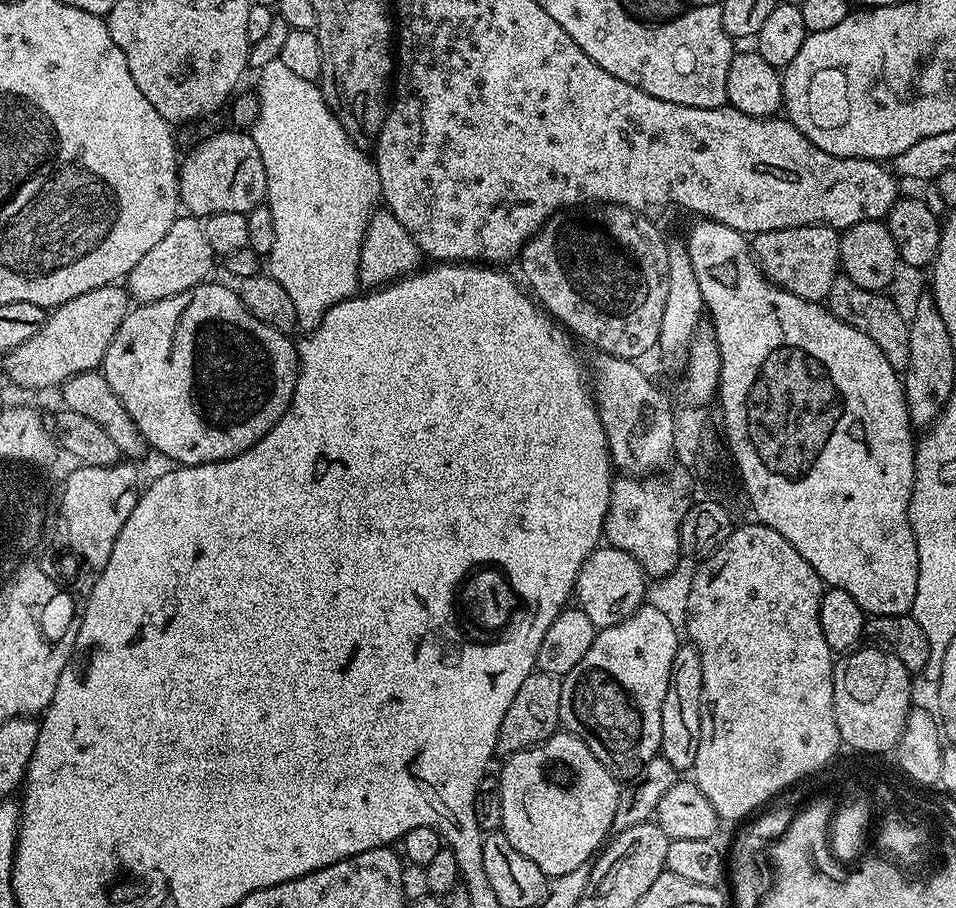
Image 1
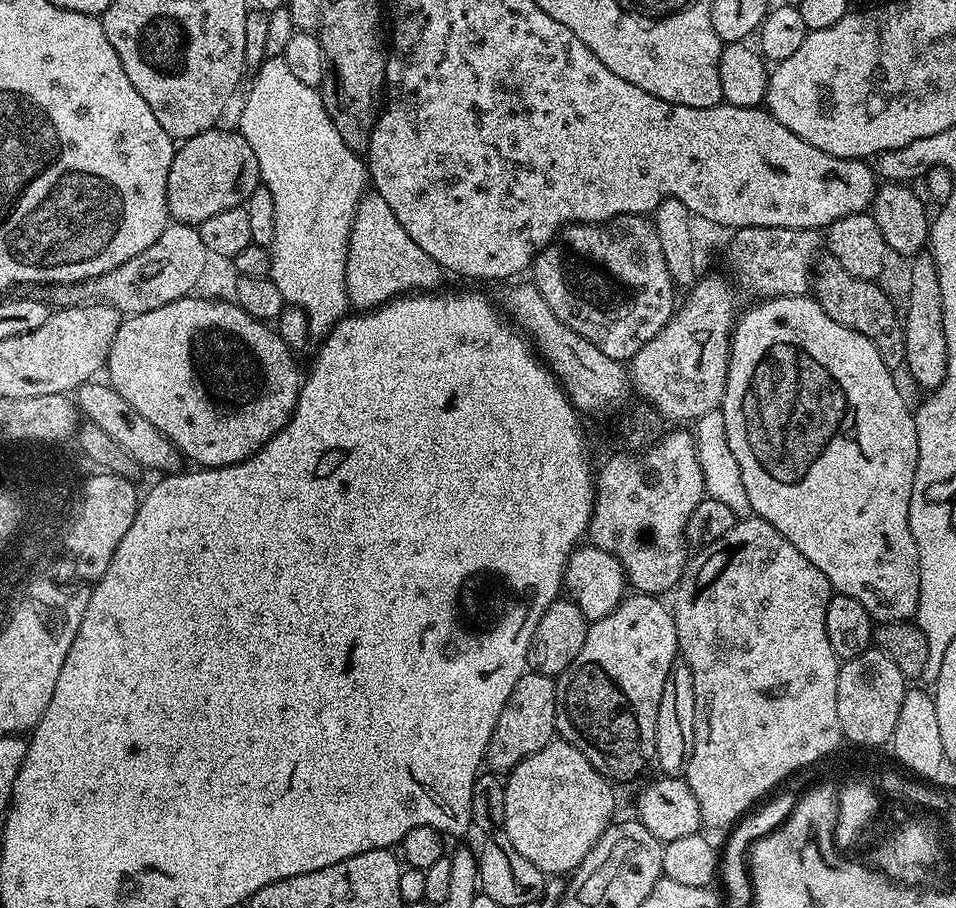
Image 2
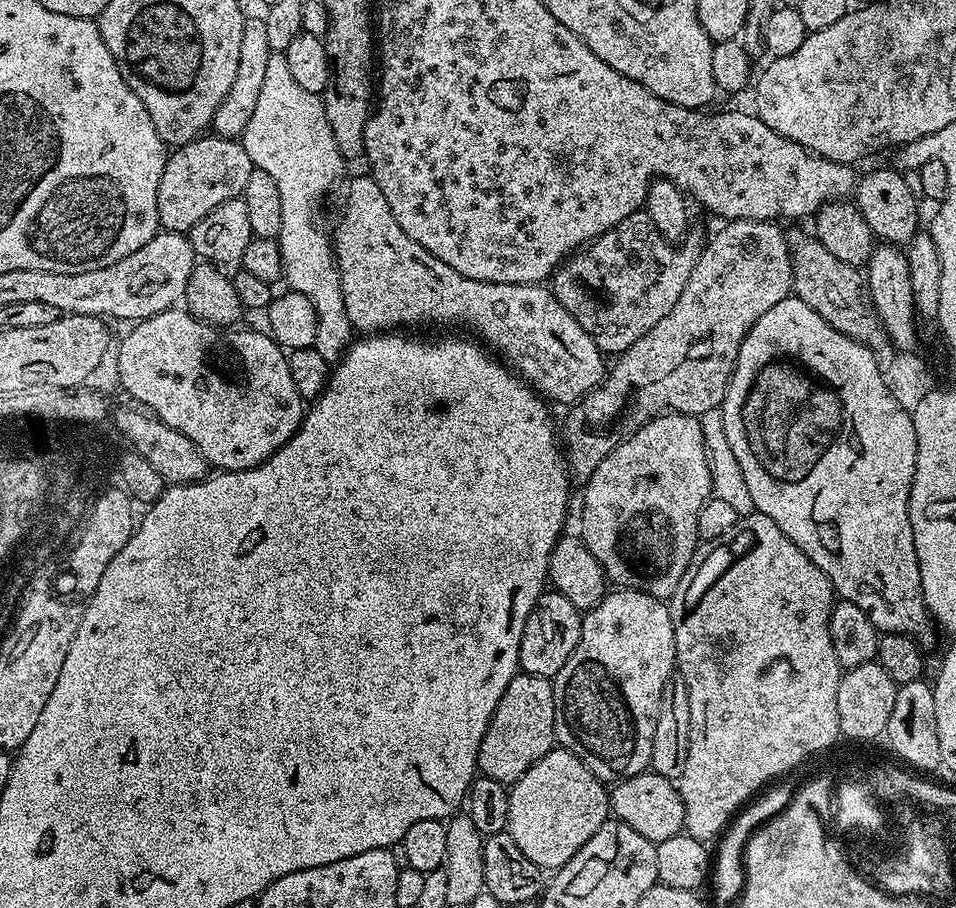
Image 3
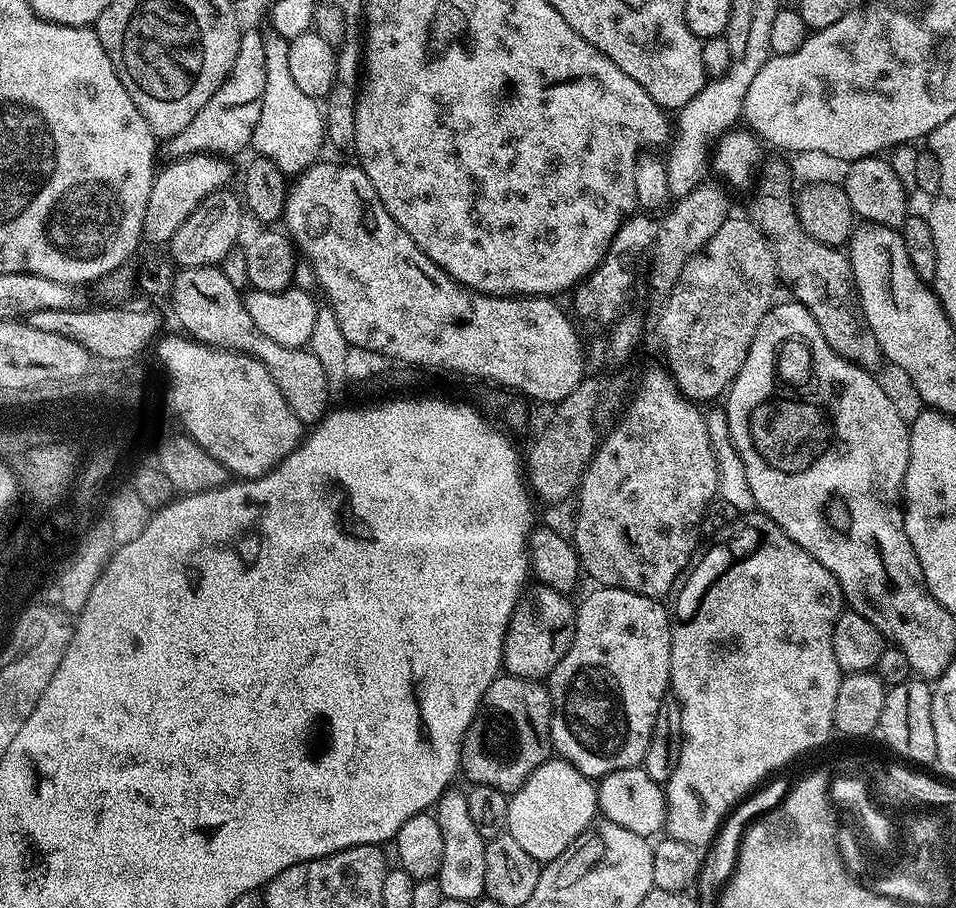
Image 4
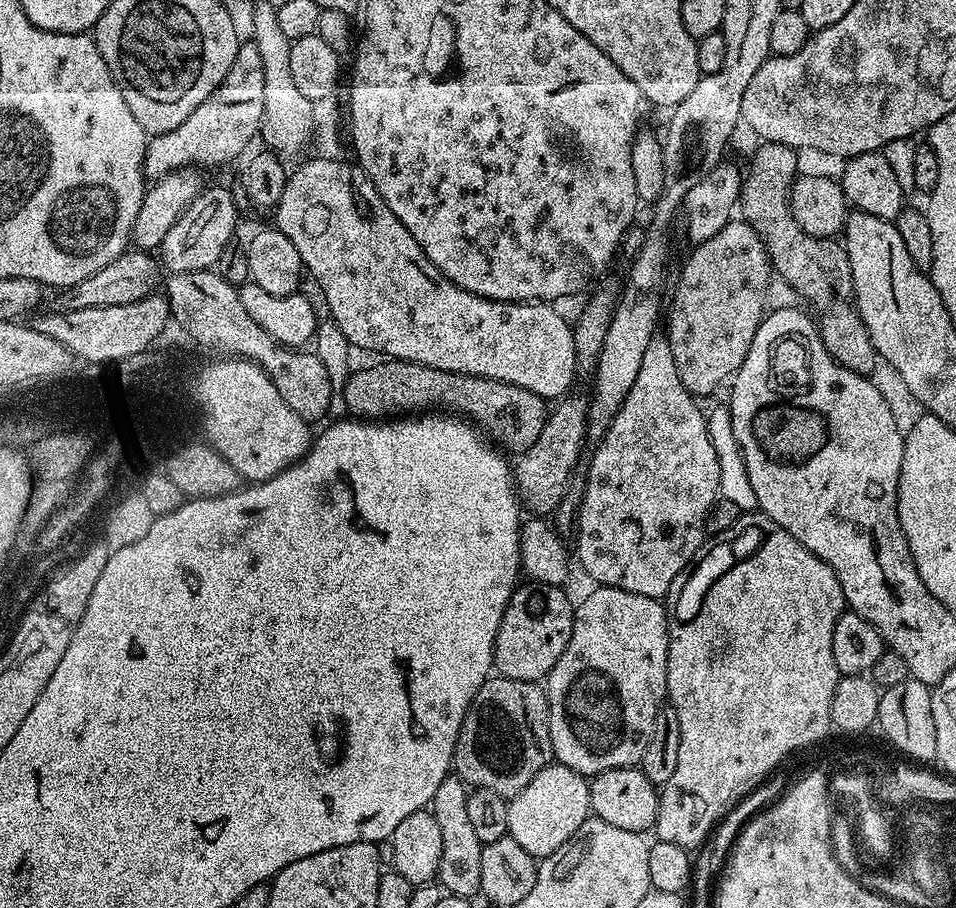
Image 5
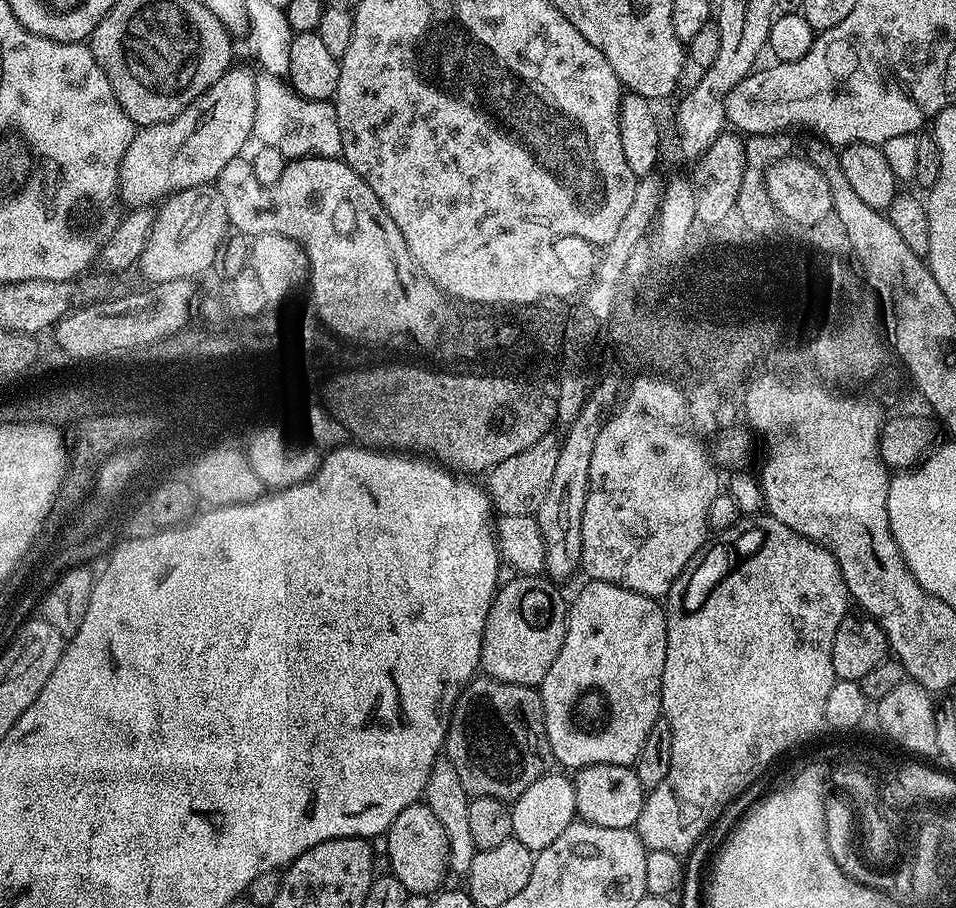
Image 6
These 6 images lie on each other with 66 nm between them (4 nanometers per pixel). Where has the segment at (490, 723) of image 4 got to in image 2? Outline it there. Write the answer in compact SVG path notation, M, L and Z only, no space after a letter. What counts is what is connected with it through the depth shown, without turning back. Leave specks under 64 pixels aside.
M529 670L522 678L518 678L518 686L514 686L510 698L506 698L502 714L498 714L494 734L490 734L490 742L484 755L487 767L497 774L507 774L514 766L518 766L518 762L530 758L530 754L538 754L538 750L552 743L556 735L556 680L551 676Z

